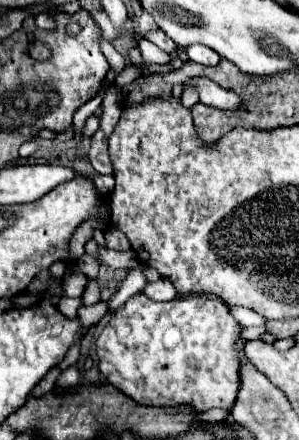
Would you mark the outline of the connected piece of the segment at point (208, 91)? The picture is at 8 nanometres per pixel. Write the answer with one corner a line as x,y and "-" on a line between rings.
194,77
188,81
188,85
196,85
200,91
200,103
216,107
216,109
242,109
242,97
238,97
236,93
220,87
218,83
214,83
212,79
202,79
202,77

